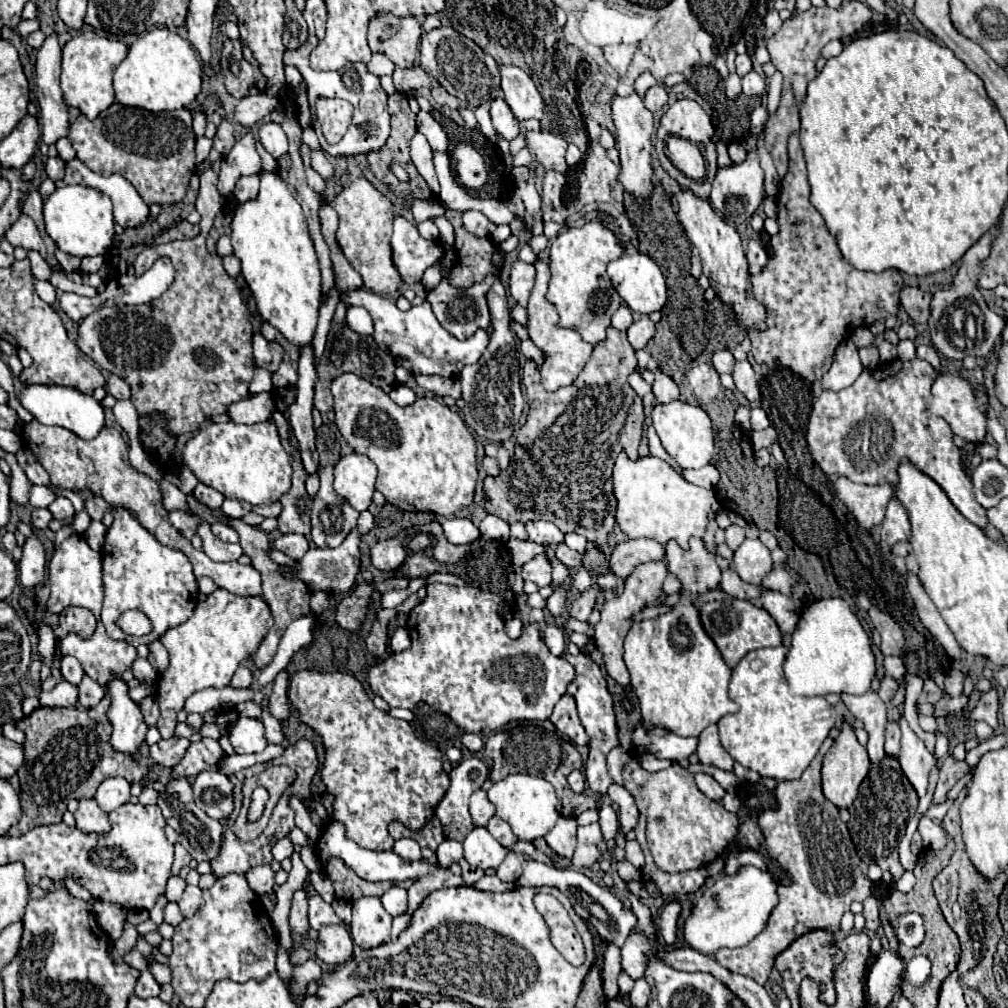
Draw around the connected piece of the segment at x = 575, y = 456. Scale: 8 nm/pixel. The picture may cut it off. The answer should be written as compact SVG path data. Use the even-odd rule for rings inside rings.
M608 327L606 339L594 345L594 351L592 351L590 361L588 361L586 367L582 369L580 377L578 377L572 385L568 385L568 387L562 387L562 389L558 389L558 391L554 391L554 393L548 393L548 391L544 391L542 383L538 381L538 371L534 371L532 367L528 367L528 369L524 371L524 385L526 385L526 395L528 395L530 411L528 411L526 423L516 431L516 453L514 453L514 461L512 461L512 465L510 465L512 475L510 475L510 477L498 477L494 485L484 485L484 493L486 493L486 499L488 499L486 511L488 511L490 515L496 515L496 517L504 519L504 521L510 523L510 525L512 525L512 523L518 523L518 521L520 521L520 523L526 523L526 521L536 521L536 519L550 521L550 523L554 523L562 533L580 533L580 535L584 535L590 543L594 543L594 545L604 545L604 543L608 541L608 537L610 537L614 525L616 525L616 503L618 503L618 501L616 501L616 497L614 497L614 493L612 493L612 467L614 467L614 461L616 461L618 453L622 453L622 451L626 451L626 455L628 455L632 461L636 461L636 459L638 459L638 445L640 445L640 441L642 441L642 427L644 427L642 399L640 399L640 395L628 385L628 375L630 375L634 369L636 369L634 349L630 347L630 343L628 343L628 339L626 339L626 333L624 333L624 331L618 331L618 329L614 329L614 327Z

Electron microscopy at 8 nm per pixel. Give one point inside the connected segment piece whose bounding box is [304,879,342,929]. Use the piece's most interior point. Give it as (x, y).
(322, 913)

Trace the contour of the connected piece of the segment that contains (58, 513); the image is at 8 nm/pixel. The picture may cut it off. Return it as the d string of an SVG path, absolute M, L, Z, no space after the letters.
M56 497L56 501L50 503L48 509L50 509L50 513L54 515L54 519L58 519L58 521L70 519L70 517L76 513L74 507L72 507L72 503L70 503L66 497Z

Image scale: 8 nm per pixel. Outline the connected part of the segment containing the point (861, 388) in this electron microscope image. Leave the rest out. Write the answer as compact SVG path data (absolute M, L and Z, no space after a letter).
M896 359L890 363L882 363L876 369L864 369L860 377L854 381L854 385L842 391L830 391L830 389L822 391L822 395L814 401L808 419L806 441L814 461L820 465L820 469L826 475L844 475L848 479L856 479L854 483L898 485L898 467L904 461L910 461L920 473L928 475L932 481L936 481L942 487L952 505L968 521L984 529L988 523L986 509L974 499L974 487L962 469L962 455L960 449L954 445L954 433L942 417L932 415L928 409L928 397L930 397L928 393L936 377L938 373L932 369L932 365L922 359L910 359L910 361Z

